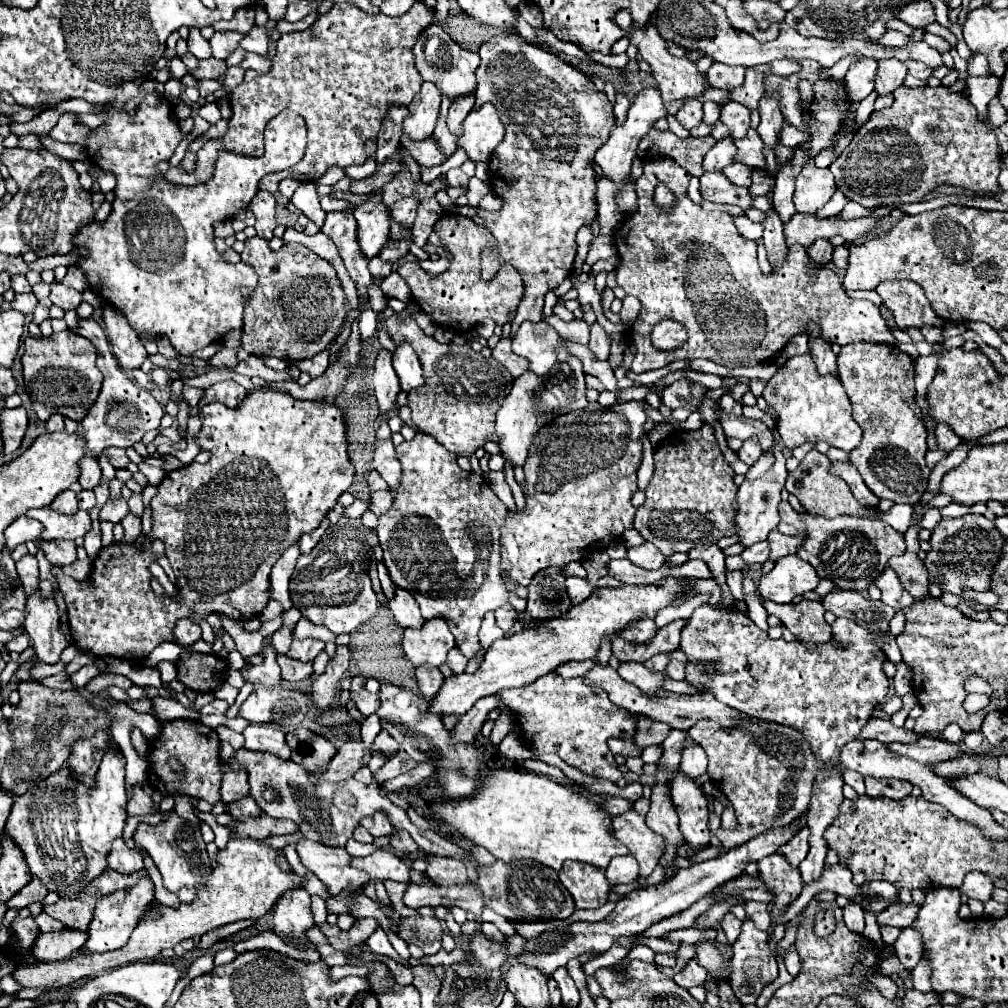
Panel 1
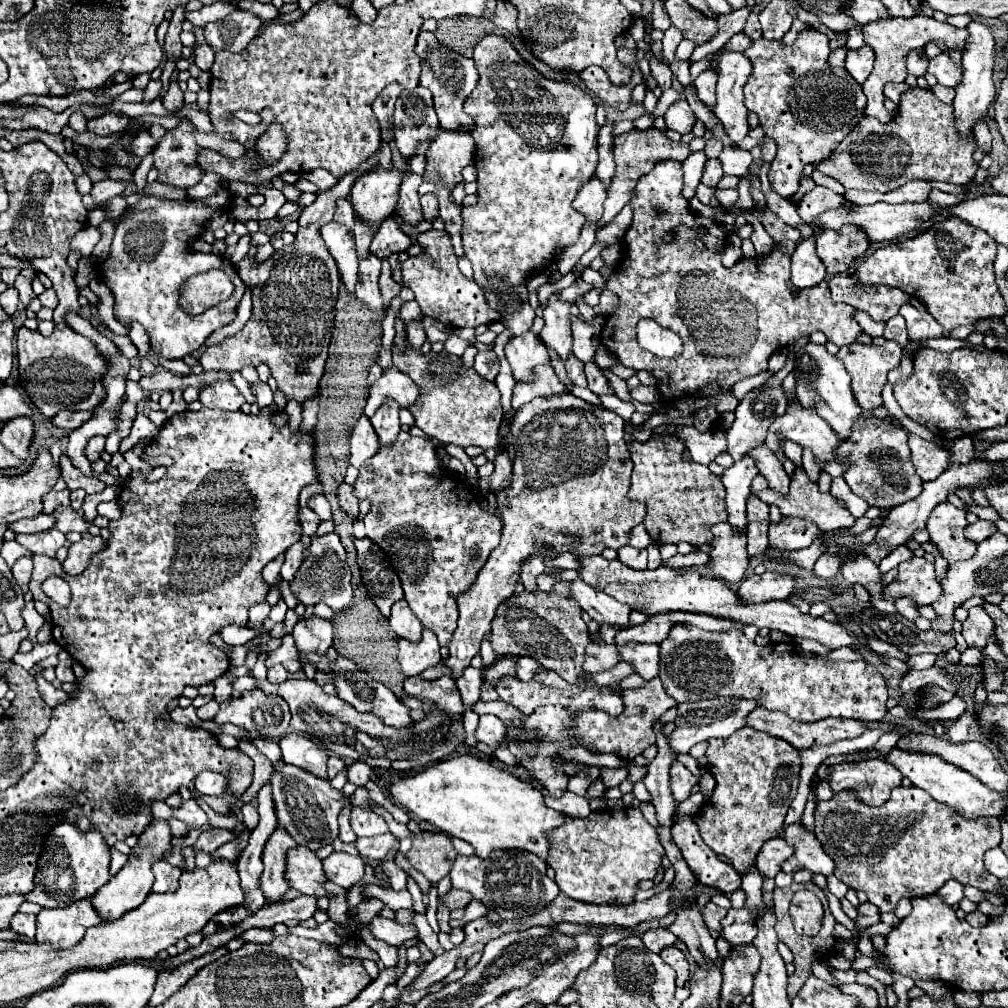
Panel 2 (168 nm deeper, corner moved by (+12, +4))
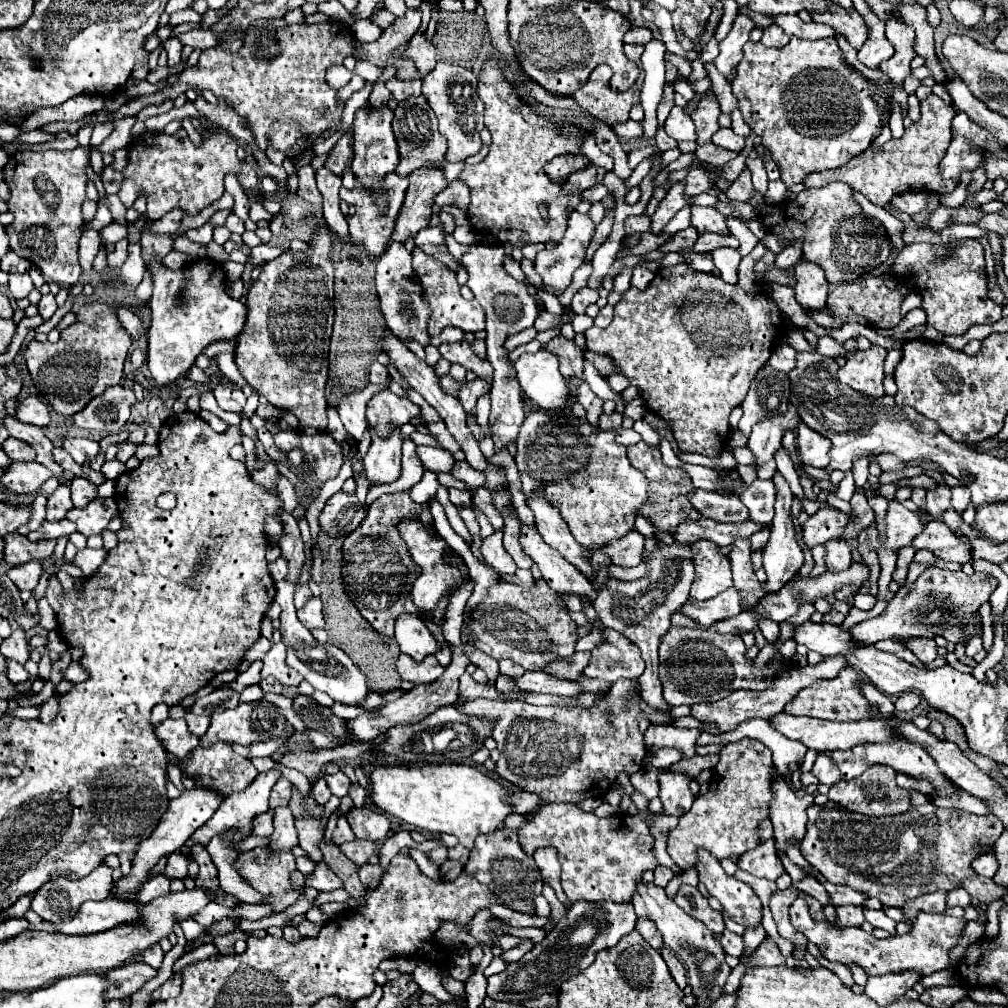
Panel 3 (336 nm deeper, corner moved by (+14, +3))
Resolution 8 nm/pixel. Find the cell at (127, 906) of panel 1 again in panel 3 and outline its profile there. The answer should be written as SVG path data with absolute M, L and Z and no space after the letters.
M196 786L192 790L184 790L176 800L170 802L166 814L162 816L162 822L156 826L154 834L150 838L146 838L146 842L142 842L142 846L136 852L136 858L132 860L132 872L130 876L122 878L116 882L116 896L118 898L130 898L130 894L134 894L148 878L150 868L162 858L162 856L170 856L172 852L178 850L178 846L182 846L182 842L186 842L200 826L204 826L208 822L208 818L218 810L220 802L224 800L222 794L216 794L214 790L206 788L206 786Z

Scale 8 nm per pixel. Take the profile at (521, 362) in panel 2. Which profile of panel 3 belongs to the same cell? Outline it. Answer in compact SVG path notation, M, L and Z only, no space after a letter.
M546 350L522 354L514 368L524 396L540 410L554 412L568 406L570 390L558 370L558 358L554 358L554 354Z

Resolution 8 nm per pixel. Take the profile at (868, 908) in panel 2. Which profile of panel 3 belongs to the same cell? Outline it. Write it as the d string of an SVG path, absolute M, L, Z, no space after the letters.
M838 906L836 908L836 924L839 926L861 927L864 922L864 908L860 906Z

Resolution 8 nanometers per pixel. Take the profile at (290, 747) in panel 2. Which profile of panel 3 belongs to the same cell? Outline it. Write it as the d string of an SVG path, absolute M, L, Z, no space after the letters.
M322 778L316 782L316 786L314 786L314 800L316 800L316 804L318 806L324 806L328 800L330 800L330 790L328 790L328 786L326 786L326 782L322 782Z

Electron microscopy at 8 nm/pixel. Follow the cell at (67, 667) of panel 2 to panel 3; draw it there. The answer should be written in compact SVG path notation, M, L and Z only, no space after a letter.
M70 662L70 666L66 668L66 680L70 680L72 684L78 684L78 682L84 682L88 680L88 670L80 664L80 662Z

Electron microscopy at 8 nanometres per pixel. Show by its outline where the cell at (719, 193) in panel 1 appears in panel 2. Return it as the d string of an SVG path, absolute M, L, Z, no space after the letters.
M704 183L698 185L696 189L696 197L700 199L700 203L704 205L710 205L710 207L720 207L720 201L716 199L716 187L708 187Z

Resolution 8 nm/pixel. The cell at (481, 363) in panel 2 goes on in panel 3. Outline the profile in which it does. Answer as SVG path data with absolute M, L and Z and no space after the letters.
M476 378L476 380L472 380L472 382L464 382L464 384L462 384L462 388L458 390L458 400L460 400L460 404L464 406L464 410L470 412L470 410L476 408L476 400L478 400L482 394L486 394L488 390L490 390L490 386L488 386L484 380Z

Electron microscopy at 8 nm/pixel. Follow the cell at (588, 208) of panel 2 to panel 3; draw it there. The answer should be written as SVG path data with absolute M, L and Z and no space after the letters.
M572 212L564 238L558 242L558 246L538 252L538 256L534 258L534 270L548 284L550 294L560 296L560 292L570 286L572 274L582 264L594 230L596 226L590 216Z

